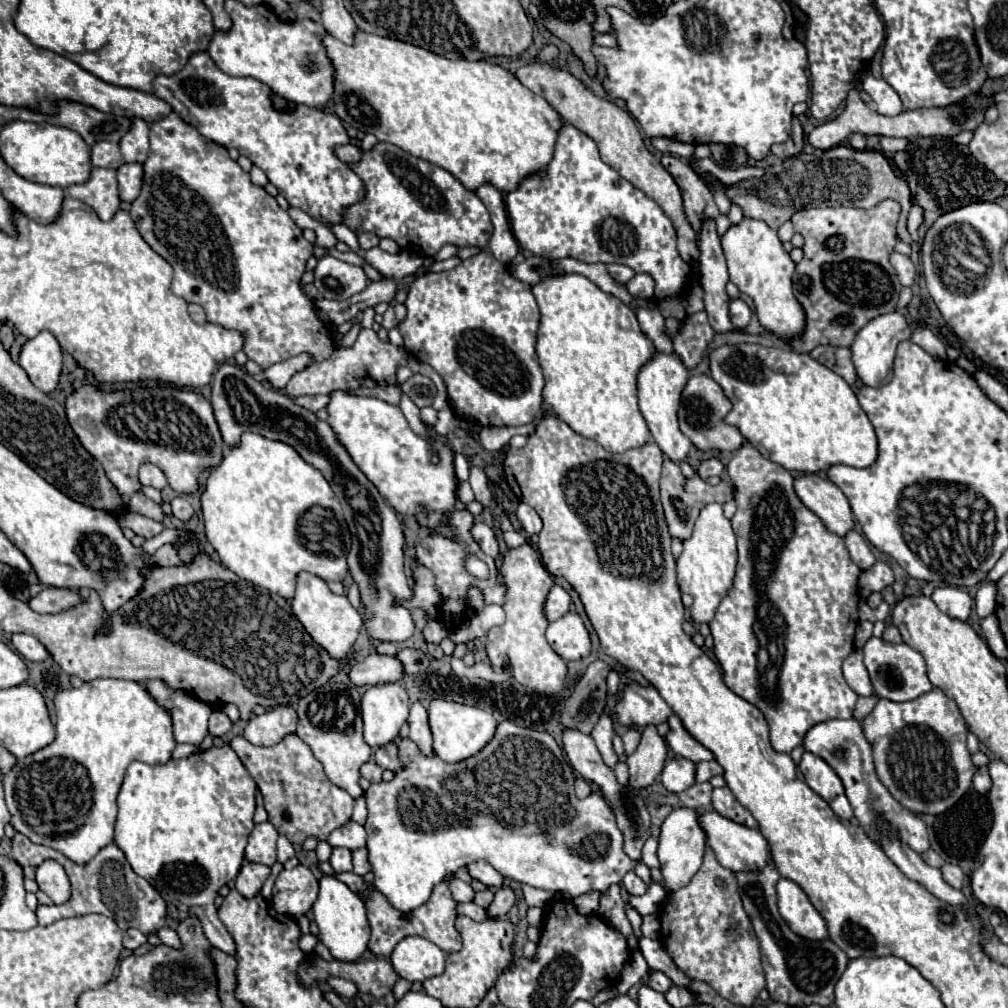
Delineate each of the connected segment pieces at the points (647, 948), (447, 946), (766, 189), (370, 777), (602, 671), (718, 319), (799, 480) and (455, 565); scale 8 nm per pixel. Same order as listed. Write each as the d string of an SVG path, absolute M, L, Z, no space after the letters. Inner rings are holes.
M639 937L639 949L645 955L645 959L653 971L663 971L679 987L689 985L689 977L677 969L677 965L673 963L673 959L669 959L669 955L661 947L661 943L653 943L649 937Z
M321 863L319 865L321 873L325 875L333 875L337 879L343 879L343 883L357 883L355 887L361 887L363 889L363 895L367 899L367 917L369 917L369 925L371 925L371 939L369 939L369 951L377 957L389 957L395 949L395 945L407 937L407 935L419 935L431 943L435 943L441 951L445 953L455 953L463 947L461 943L461 935L459 931L455 929L455 919L457 919L457 901L453 899L451 891L449 891L449 883L455 875L447 875L435 889L433 889L433 895L427 903L423 903L421 907L413 909L411 913L403 913L403 911L397 911L389 899L385 899L385 895L381 895L373 883L367 883L361 875L355 875L355 873L335 873L333 867L329 863Z
M837 145L827 151L799 153L773 165L765 171L761 179L741 181L737 185L725 187L727 197L743 207L745 217L761 219L769 227L779 229L793 213L811 207L863 207L869 209L881 199L893 197L901 203L905 219L899 219L897 237L905 243L911 243L907 233L907 213L911 209L911 191L903 177L897 177L891 161L879 151L857 151L849 145Z
M369 759L367 763L361 765L361 775L367 781L381 781L381 773L383 773L383 769L377 767L377 763L373 763L373 759Z
M601 659L593 661L587 667L573 695L565 703L565 711L561 717L563 727L591 733L591 729L595 727L595 723L599 721L607 705L607 685L605 685L607 673L609 673L609 667Z
M703 219L703 227L699 233L699 267L701 267L701 287L705 291L705 311L709 315L709 323L717 333L733 331L729 321L729 297L725 285L729 283L727 259L721 247L721 237L717 235L715 219Z
M813 473L795 477L793 487L801 503L811 509L829 531L843 537L849 529L853 529L851 507L847 503L847 497L835 483Z
M461 509L461 511L453 511L449 515L449 527L455 529L455 535L449 537L449 535L441 535L441 533L429 533L423 543L419 545L417 549L417 559L419 563L423 563L425 567L429 567L435 577L437 577L437 589L441 593L441 619L451 623L451 625L457 625L459 621L465 619L465 611L467 611L467 587L469 585L477 585L479 589L483 589L485 593L485 603L497 603L497 605L503 605L505 601L505 587L501 587L501 583L497 581L499 573L497 573L497 567L495 567L495 561L491 557L487 557L479 545L471 539L469 535L469 527L473 525L473 515L467 511L467 509ZM469 555L477 555L481 561L485 561L489 565L489 579L477 579L473 575L469 575L469 571L465 571L465 559Z

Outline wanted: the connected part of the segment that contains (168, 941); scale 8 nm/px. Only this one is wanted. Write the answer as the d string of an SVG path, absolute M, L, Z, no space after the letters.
M163 927L163 929L159 929L159 931L157 931L157 935L159 935L159 939L161 939L167 947L173 947L173 949L181 947L181 939L179 939L179 935L177 935L177 931L175 931L175 929Z

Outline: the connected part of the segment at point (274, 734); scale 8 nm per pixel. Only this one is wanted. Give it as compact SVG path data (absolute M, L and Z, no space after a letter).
M277 707L263 715L255 715L247 721L243 737L261 747L277 745L287 733L293 733L297 725L297 713L291 707Z

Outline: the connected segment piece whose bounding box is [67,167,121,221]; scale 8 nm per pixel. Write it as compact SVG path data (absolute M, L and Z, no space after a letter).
M93 167L89 181L81 185L69 185L67 195L89 205L101 221L109 221L121 203L115 171L101 167Z

